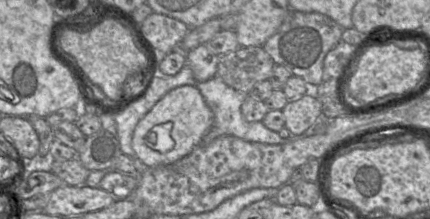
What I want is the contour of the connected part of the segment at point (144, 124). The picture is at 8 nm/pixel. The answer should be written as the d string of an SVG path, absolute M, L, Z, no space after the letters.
M182 85L166 93L152 109L137 123L132 148L146 166L167 165L187 156L200 144L212 127L214 120L211 109L201 92L190 85Z

